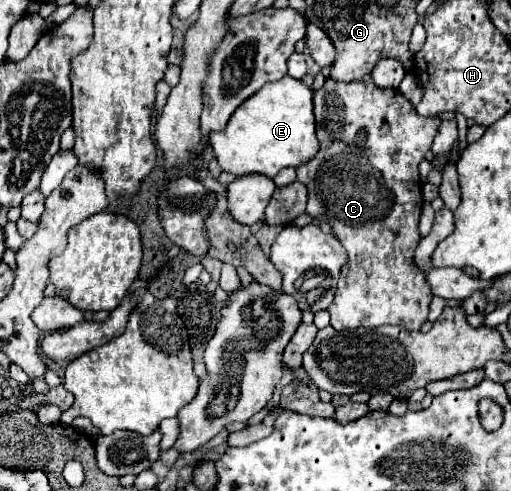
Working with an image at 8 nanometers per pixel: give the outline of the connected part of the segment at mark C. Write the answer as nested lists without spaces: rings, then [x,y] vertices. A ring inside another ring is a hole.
[[[371,75],[351,83],[327,77],[325,85],[313,91],[313,105],[321,147],[313,161],[297,169],[297,179],[309,191],[305,213],[329,223],[333,235],[349,253],[349,265],[341,271],[337,295],[329,307],[331,327],[341,331],[355,327],[375,329],[381,325],[399,325],[417,331],[427,321],[433,297],[423,273],[413,263],[415,247],[421,241],[417,229],[423,207],[419,163],[431,149],[441,119],[415,115],[413,105],[399,91],[377,87]]]

